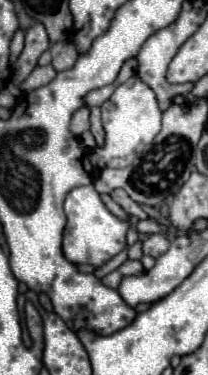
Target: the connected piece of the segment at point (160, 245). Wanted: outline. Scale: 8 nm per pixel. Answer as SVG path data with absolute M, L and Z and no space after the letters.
M156 233L156 235L148 235L144 241L142 241L142 251L144 255L150 255L150 257L158 257L162 255L166 249L168 249L168 239L162 235L162 233Z

